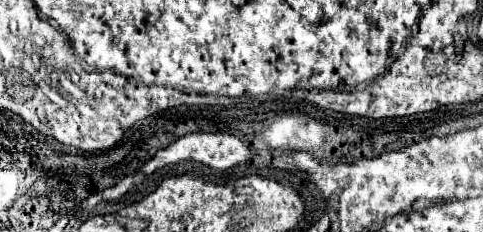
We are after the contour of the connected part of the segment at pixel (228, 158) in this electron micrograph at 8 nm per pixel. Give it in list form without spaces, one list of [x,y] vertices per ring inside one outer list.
[[[189,133],[189,135],[183,135],[179,137],[177,141],[173,141],[169,147],[165,149],[159,149],[155,153],[155,157],[151,157],[145,165],[142,166],[140,172],[143,175],[151,175],[155,169],[163,167],[163,165],[169,165],[169,163],[177,163],[177,161],[185,161],[185,159],[191,159],[191,161],[199,161],[211,169],[217,169],[217,171],[225,171],[229,167],[235,167],[239,163],[245,163],[249,159],[249,149],[241,143],[241,139],[237,139],[235,135],[229,135],[229,133]]]

